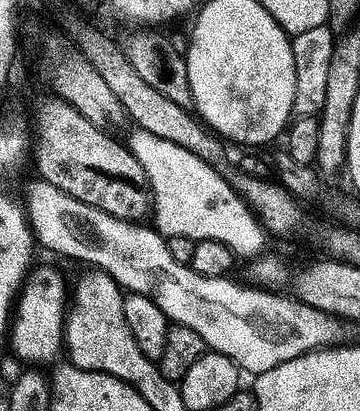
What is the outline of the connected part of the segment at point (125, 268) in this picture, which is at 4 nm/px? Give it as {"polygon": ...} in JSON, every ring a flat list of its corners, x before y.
{"polygon":[[35,180,31,186,31,195,25,201,25,209,29,215,29,225,37,239,38,245,43,246,47,250,52,250,55,254,60,254,63,258,76,258,79,262,88,262,88,267,104,270,106,274,114,279,115,283,127,294,140,294,149,300,153,300,153,304,157,304,157,308,161,308,161,312,165,312,165,316,171,323,177,326,184,326,191,328,197,332,198,336,204,340,206,349,213,354,220,354,229,360,233,360,233,364,239,367,240,371,251,373,251,376,258,376,265,372,273,372,281,364,292,362,301,357,302,354,309,354,313,350,322,350,332,346,340,345,344,341,343,326,344,323,340,319,332,318,329,314,322,314,319,310,314,310,313,307,307,306,305,303,296,300,294,297,282,298,279,292,268,292,263,288,256,288,254,285,247,284,247,287,238,286,237,283,231,282,230,277,226,278,206,278,197,272,193,272,190,266,182,266,176,261,176,258,169,252,167,247,167,239,159,233,158,229,152,228,147,224,140,224,138,222,126,222,125,220,117,220,113,216,109,216,105,212,101,212,97,208,93,208,89,204,85,204,81,200,77,200,73,196,69,196,65,192,61,192,57,188,53,188,53,184,44,182,42,180]]}

